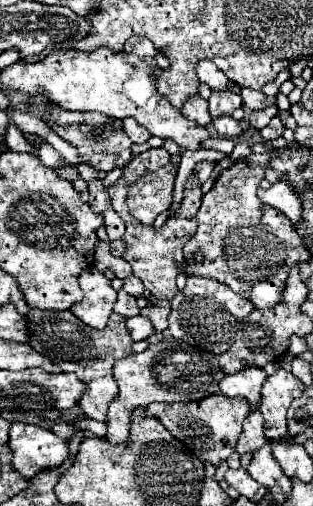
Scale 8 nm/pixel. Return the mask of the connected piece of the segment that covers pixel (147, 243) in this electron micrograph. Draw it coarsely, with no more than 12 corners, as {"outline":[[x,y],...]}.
{"outline":[[190,175],[178,211],[162,227],[126,221],[124,259],[156,299],[176,295],[188,269],[182,247],[196,231],[202,189]]}

